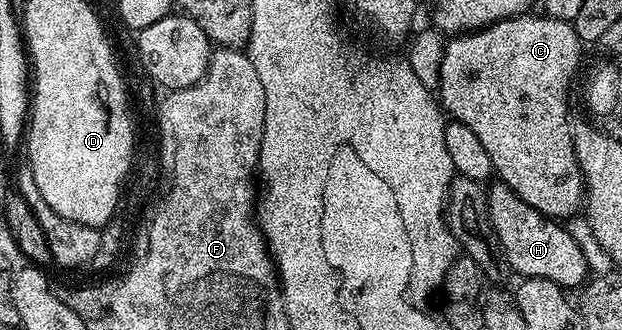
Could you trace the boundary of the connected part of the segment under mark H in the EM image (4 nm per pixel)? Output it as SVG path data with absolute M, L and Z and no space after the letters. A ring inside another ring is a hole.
M501 181L489 184L486 204L490 214L490 228L498 238L505 266L509 270L511 267L518 277L547 279L563 289L578 289L587 282L588 270L584 254L576 241L569 236L565 226L546 218L536 209L532 209L532 205L520 201L520 197L516 197L516 193L512 193L512 189L508 189L508 185Z

